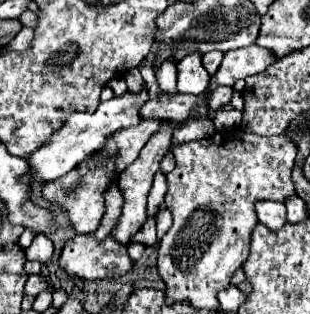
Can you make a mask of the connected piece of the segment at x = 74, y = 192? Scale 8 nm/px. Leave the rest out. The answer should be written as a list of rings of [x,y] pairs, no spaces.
[[[142,120],[138,126],[134,126],[130,130],[118,130],[118,134],[114,134],[106,142],[106,146],[98,154],[94,154],[90,160],[82,162],[80,166],[70,170],[66,176],[60,176],[60,178],[48,182],[42,190],[44,198],[52,200],[52,202],[56,202],[68,210],[70,222],[78,234],[92,234],[98,228],[100,218],[104,214],[102,194],[104,194],[106,186],[110,184],[112,176],[136,160],[138,152],[148,142],[148,138],[158,130],[158,126],[160,126],[158,120]]]

